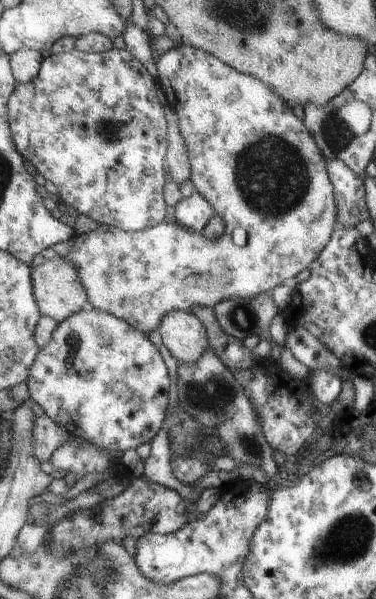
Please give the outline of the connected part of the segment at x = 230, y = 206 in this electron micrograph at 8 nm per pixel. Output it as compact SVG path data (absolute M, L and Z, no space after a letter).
M186 42L157 56L156 63L157 78L167 91L167 101L173 107L177 107L177 113L181 117L181 129L183 129L183 137L187 139L189 157L191 157L192 174L190 178L197 186L198 191L212 203L217 215L226 221L225 233L218 240L212 240L205 237L201 232L189 231L185 227L182 228L176 225L172 219L163 220L155 227L139 231L127 231L115 226L100 224L94 230L79 235L75 246L70 249L66 256L56 255L56 257L65 258L74 266L77 266L83 285L89 294L91 307L112 313L121 319L126 319L130 324L133 324L135 329L144 331L146 334L153 331L153 329L159 329L163 317L173 310L190 311L193 305L214 308L220 301L230 297L254 298L260 293L271 291L273 287L277 287L285 279L295 277L300 270L307 269L320 256L338 226L336 189L328 172L328 158L321 151L320 145L317 145L316 138L313 137L304 120L301 121L293 113L292 109L273 91L270 85L267 85L257 76L239 73L237 69L227 65L220 57Z

